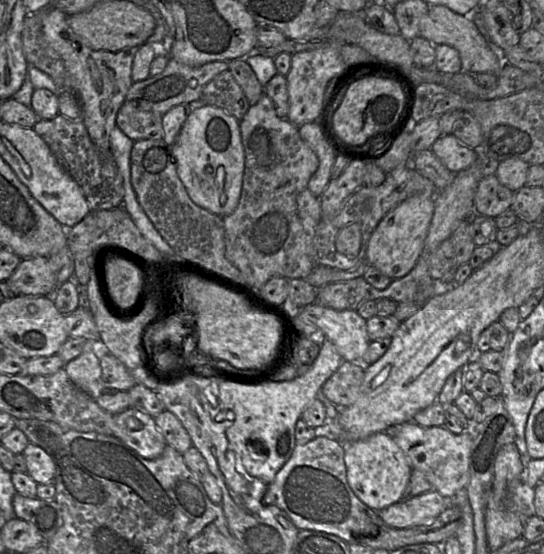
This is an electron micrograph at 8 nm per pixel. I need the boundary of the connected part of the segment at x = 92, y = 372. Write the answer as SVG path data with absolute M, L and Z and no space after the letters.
M99 332L98 341L86 340L83 352L64 366L71 381L93 399L103 394L101 378Z

